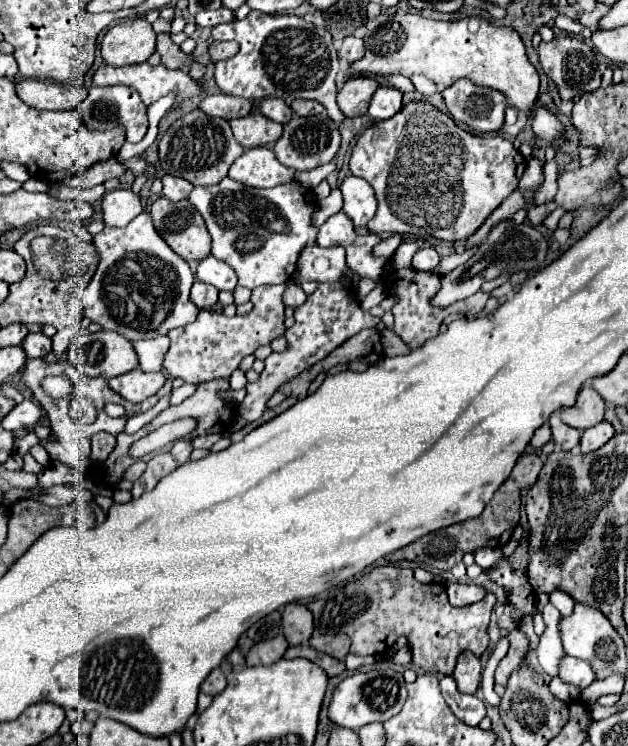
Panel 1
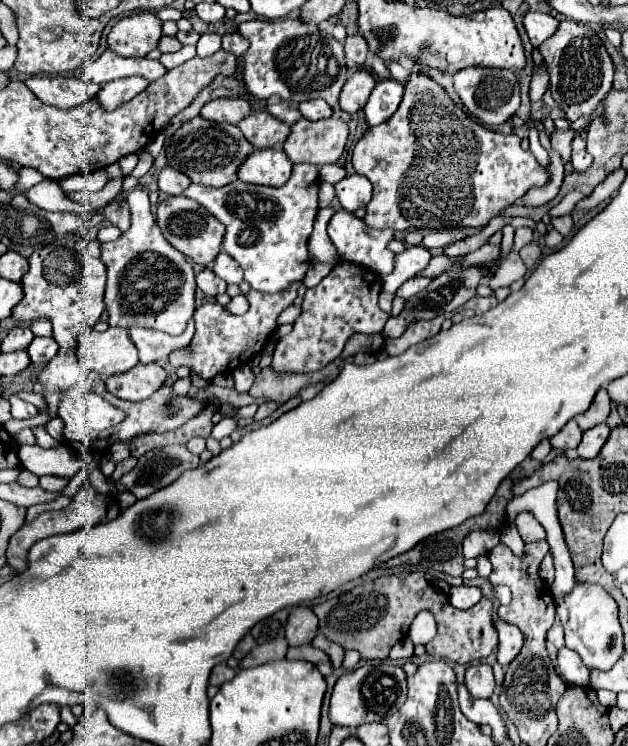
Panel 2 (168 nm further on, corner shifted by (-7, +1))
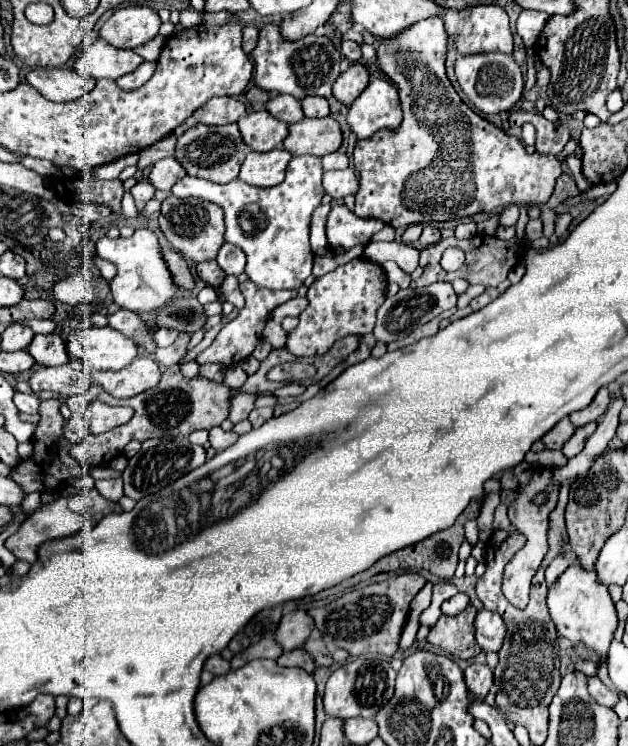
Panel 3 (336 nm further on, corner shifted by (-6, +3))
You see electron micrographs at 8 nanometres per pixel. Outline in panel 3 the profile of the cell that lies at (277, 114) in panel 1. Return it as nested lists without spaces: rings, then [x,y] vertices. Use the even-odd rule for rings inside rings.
[[[276,95],[274,99],[270,99],[266,103],[266,109],[276,117],[276,119],[282,119],[284,123],[298,123],[304,119],[304,113],[302,113],[302,107],[300,107],[300,101],[290,97],[290,95]]]

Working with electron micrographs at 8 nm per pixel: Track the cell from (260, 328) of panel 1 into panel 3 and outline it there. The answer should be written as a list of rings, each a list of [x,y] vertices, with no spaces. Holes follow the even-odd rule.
[[[252,281],[240,283],[240,289],[242,289],[242,295],[246,299],[244,309],[240,309],[240,315],[234,321],[230,321],[226,327],[222,327],[222,331],[216,335],[214,343],[208,349],[204,349],[202,353],[198,353],[198,365],[204,365],[204,363],[220,363],[224,367],[232,367],[232,365],[240,363],[242,359],[246,359],[252,353],[252,349],[258,345],[260,335],[262,335],[262,329],[264,329],[270,313],[278,305],[282,305],[288,299],[292,299],[292,297],[298,295],[296,289],[290,289],[290,291],[288,289],[286,291],[270,291],[270,289],[264,289],[264,287],[254,285]]]

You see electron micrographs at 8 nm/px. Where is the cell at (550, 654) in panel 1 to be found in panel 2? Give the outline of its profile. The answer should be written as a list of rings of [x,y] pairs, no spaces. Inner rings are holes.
[[[561,647],[557,651],[557,671],[559,671],[563,681],[571,681],[571,683],[577,683],[581,687],[587,685],[589,669],[583,665],[579,655],[567,647]]]

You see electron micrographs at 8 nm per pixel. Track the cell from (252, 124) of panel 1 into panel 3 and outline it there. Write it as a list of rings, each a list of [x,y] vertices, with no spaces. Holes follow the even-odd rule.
[[[266,109],[252,111],[238,119],[238,129],[242,133],[244,143],[252,151],[272,151],[276,149],[288,135],[286,123],[272,117]]]

